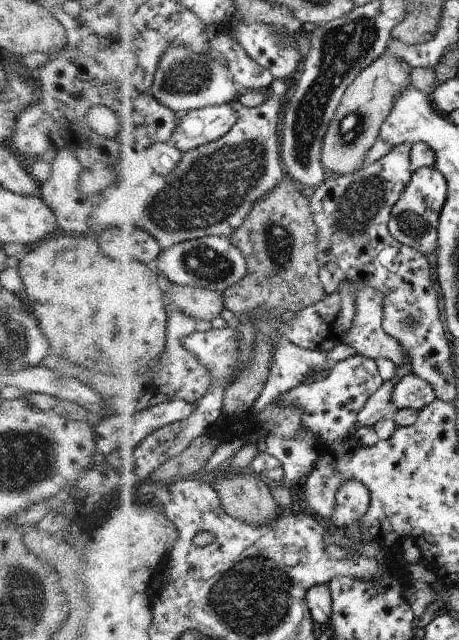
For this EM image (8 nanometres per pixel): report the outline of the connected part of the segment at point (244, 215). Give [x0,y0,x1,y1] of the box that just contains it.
[40,77,292,250]

